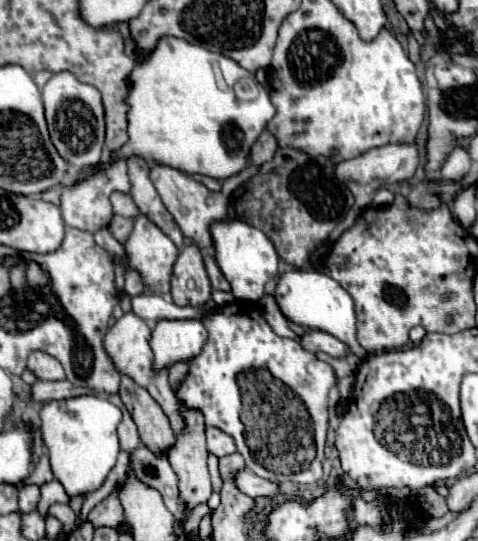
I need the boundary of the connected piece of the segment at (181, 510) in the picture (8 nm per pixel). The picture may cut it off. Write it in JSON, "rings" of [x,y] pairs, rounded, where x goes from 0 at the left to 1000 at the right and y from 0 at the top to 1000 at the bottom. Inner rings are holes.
{"rings":[[[291,821],[274,847],[274,869],[278,876],[312,902],[324,902],[354,946],[366,954],[366,961],[387,965],[400,954],[400,939],[379,924],[374,898],[370,898],[370,876],[362,872],[349,843],[341,835],[320,835],[308,824]]]}

